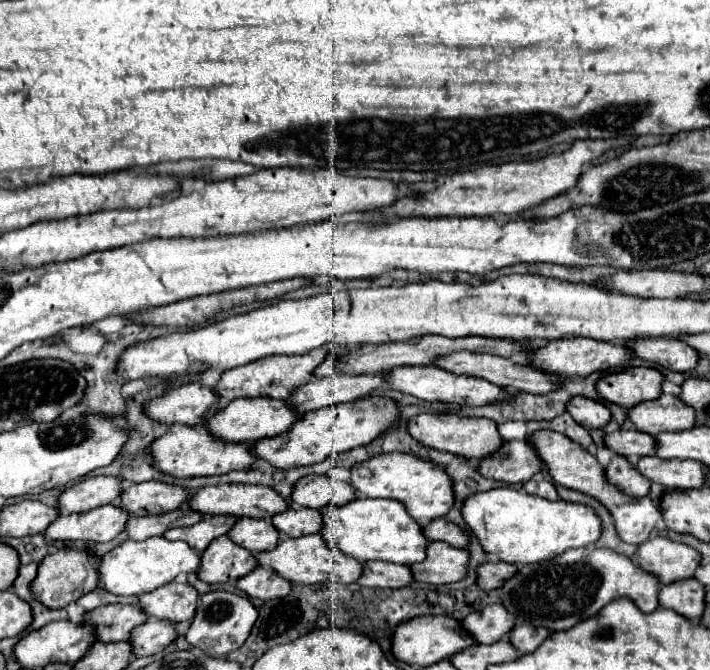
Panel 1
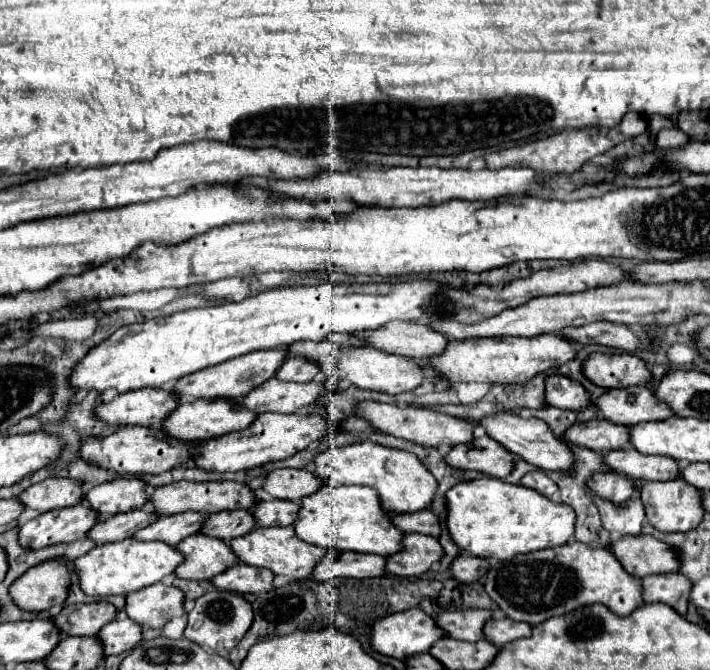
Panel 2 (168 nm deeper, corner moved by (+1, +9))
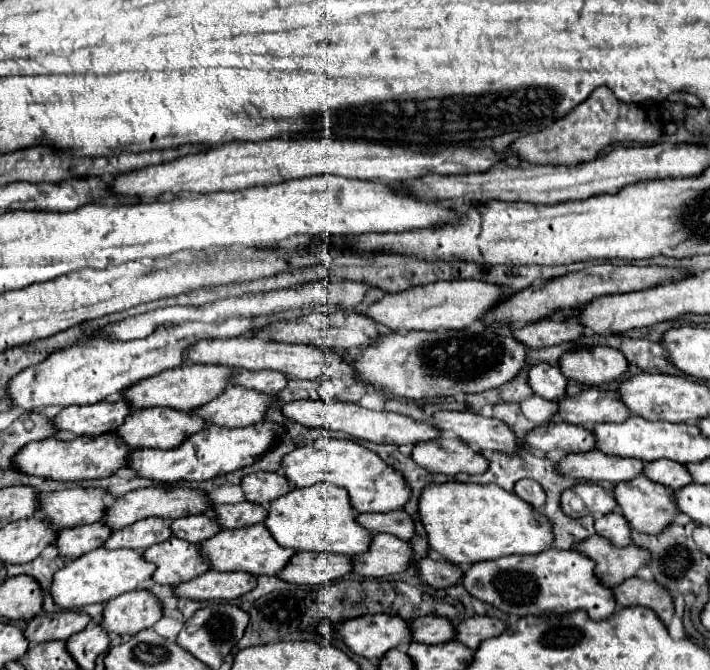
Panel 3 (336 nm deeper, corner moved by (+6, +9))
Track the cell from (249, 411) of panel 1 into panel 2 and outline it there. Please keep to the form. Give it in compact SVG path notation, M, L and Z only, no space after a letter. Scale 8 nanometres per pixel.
M194 399L194 401L182 401L164 421L162 425L162 433L170 435L172 439L182 439L188 443L200 441L200 439L212 439L212 437L220 437L226 435L230 431L238 431L244 429L252 423L252 419L256 419L256 415L252 411L246 411L244 407L238 407L232 401L226 399Z

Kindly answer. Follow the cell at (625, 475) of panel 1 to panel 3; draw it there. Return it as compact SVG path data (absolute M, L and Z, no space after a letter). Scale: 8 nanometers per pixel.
M581 481L575 487L569 487L561 495L561 507L571 517L585 517L589 513L609 513L617 507L617 501L601 485Z

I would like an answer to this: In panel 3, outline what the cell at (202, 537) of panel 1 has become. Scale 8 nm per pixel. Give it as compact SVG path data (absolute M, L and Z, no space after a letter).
M147 517L141 519L129 527L117 529L113 531L113 535L105 541L103 547L107 549L137 549L137 551L145 551L151 545L163 543L165 539L169 539L173 533L169 529L171 521L167 519L159 519L159 517Z

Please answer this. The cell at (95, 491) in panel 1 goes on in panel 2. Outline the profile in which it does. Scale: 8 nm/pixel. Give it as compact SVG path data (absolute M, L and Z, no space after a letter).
M44 479L20 493L18 497L26 509L46 513L52 509L64 509L78 505L82 489L74 479Z

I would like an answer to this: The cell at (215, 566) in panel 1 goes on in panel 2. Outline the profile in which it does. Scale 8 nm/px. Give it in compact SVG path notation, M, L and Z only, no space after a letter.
M200 533L182 539L182 543L178 543L176 549L184 555L180 567L174 569L176 577L180 579L188 579L188 577L212 579L214 575L240 563L240 559L234 557L234 551L230 551L228 543Z

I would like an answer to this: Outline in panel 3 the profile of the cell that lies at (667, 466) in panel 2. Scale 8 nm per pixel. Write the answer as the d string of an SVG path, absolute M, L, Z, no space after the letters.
M599 449L587 453L571 453L559 461L561 475L569 475L581 481L631 481L643 475L645 463L641 459L629 459L619 455L605 455Z

